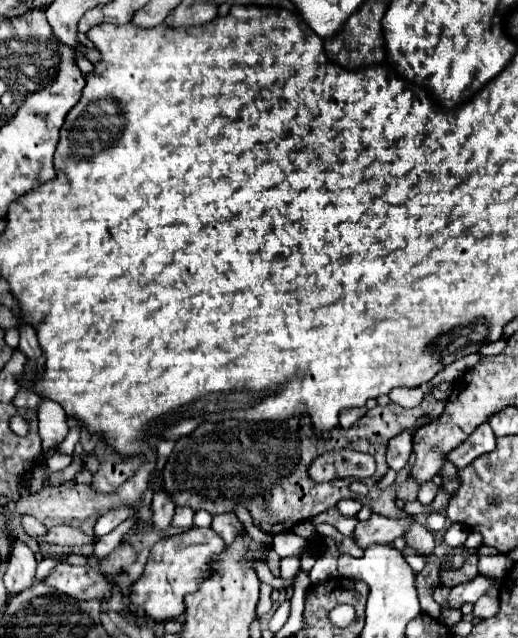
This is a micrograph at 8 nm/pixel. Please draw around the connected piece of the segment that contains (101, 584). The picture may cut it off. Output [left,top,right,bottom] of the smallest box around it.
[44,564,114,600]

